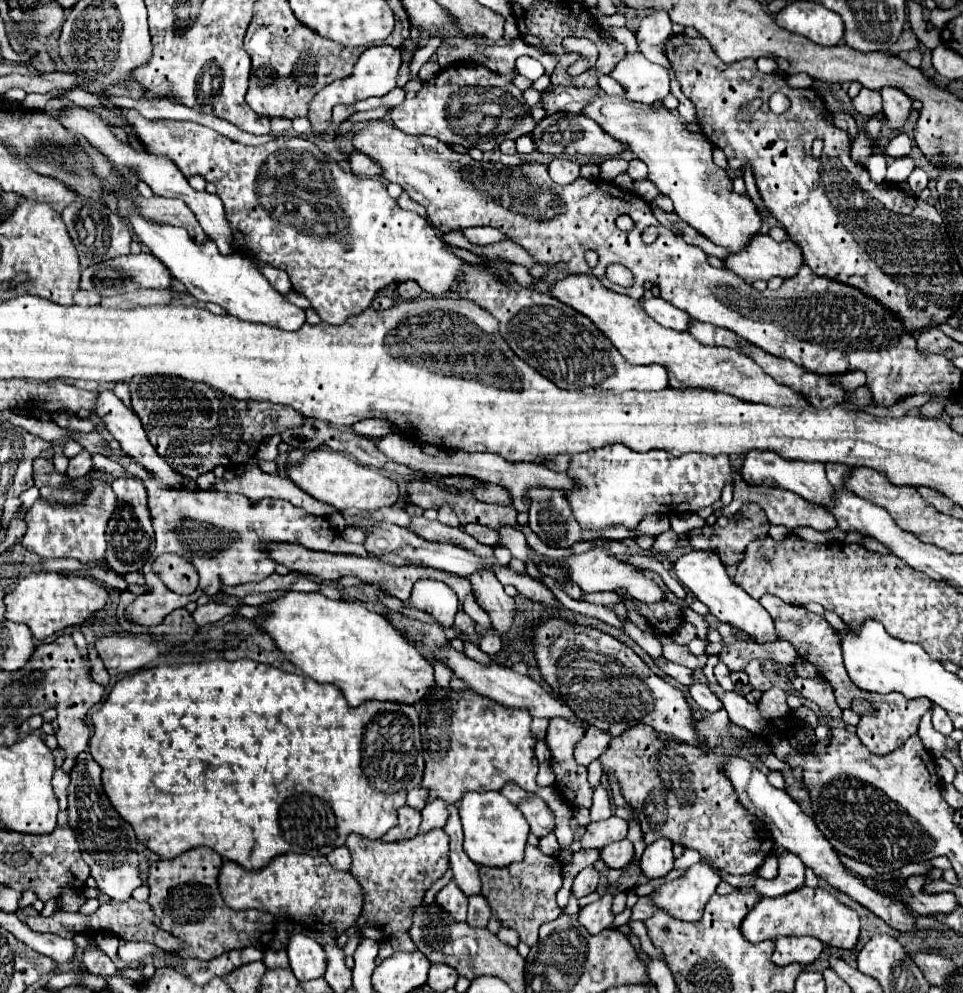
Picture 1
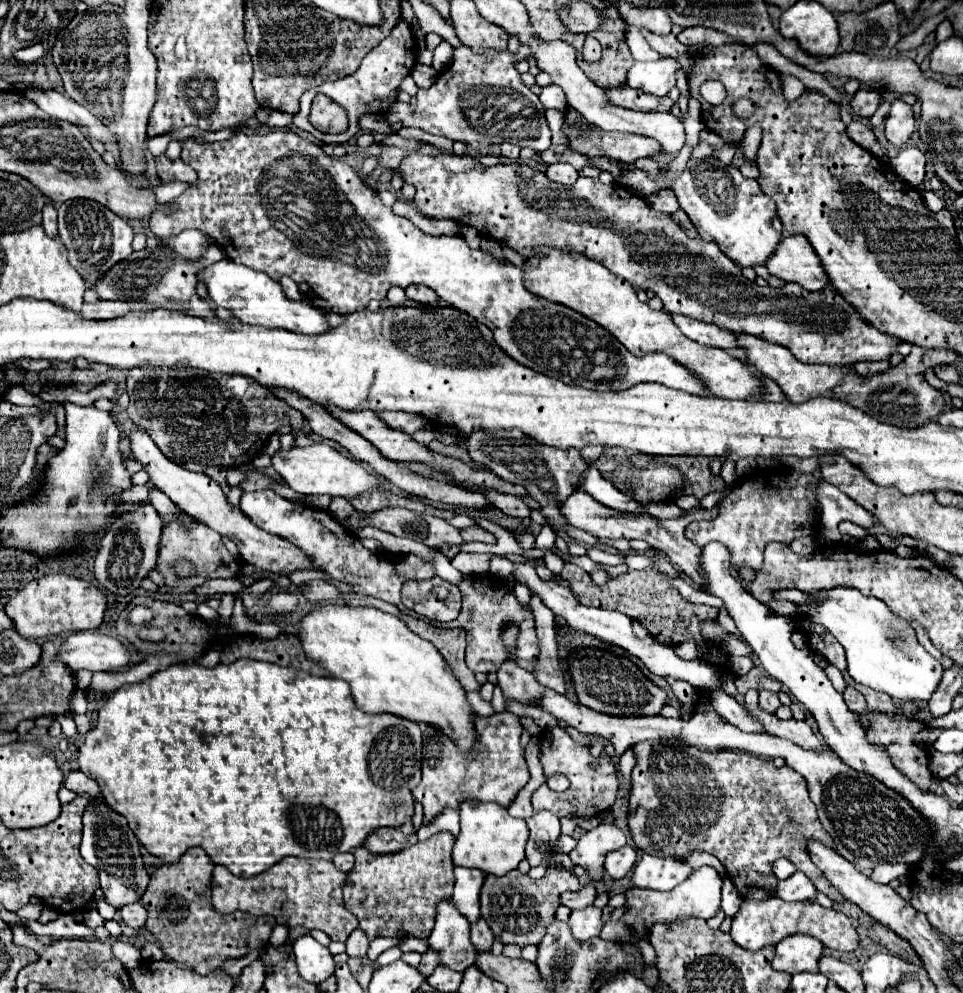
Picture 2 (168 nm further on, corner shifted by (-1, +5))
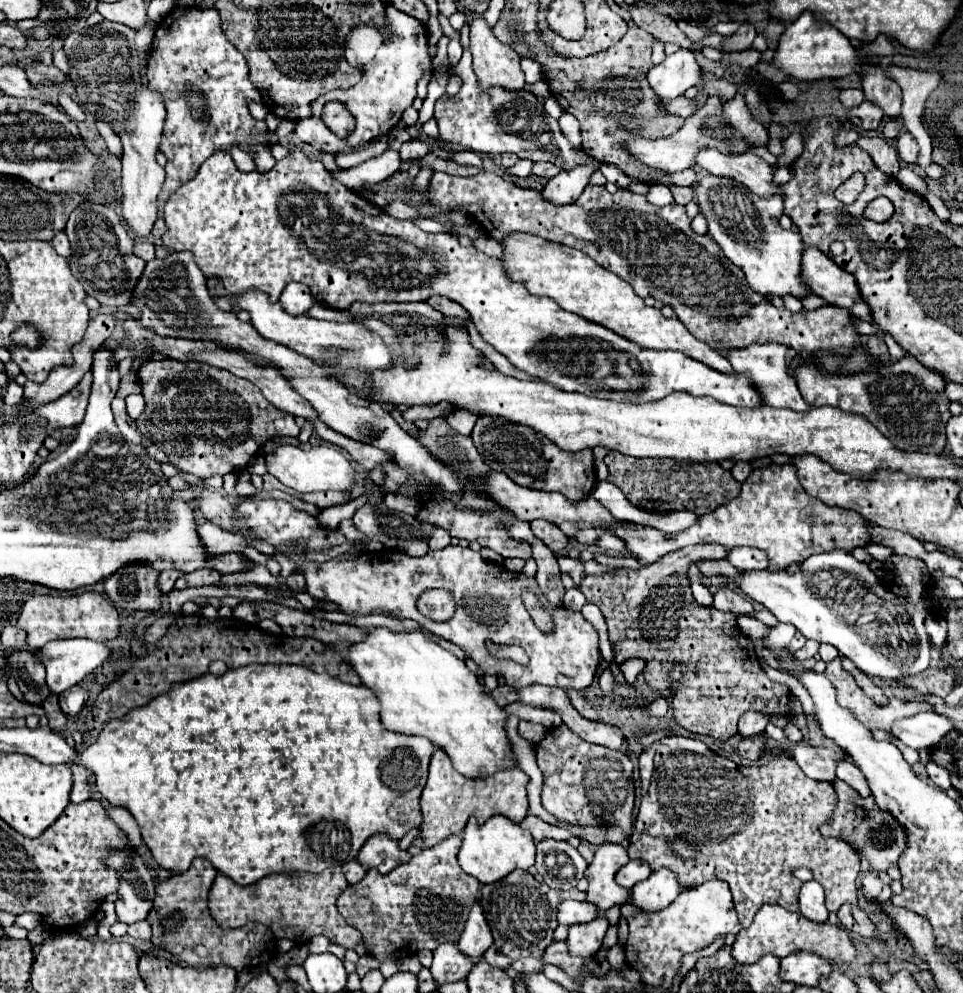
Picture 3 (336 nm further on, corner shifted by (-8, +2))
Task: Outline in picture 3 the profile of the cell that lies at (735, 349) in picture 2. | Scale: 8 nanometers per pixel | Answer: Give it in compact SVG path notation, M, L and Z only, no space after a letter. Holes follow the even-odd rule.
M716 343L714 351L724 355L732 363L732 367L736 369L738 375L746 375L748 379L752 379L752 383L758 389L764 405L786 407L786 409L794 409L794 411L808 411L810 409L810 405L802 399L802 395L800 395L800 391L796 387L796 381L790 375L790 367L788 367L788 361L786 361L786 355L788 355L786 345L778 345L778 343L758 345L758 343L752 343L750 347L728 349L726 345Z

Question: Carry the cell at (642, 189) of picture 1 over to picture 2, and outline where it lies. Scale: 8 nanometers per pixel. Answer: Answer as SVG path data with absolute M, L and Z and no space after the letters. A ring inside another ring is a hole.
M551 146L549 150L541 152L539 156L541 156L541 162L543 162L543 164L569 162L569 164L573 164L573 166L575 166L575 168L579 168L579 170L581 170L583 166L587 166L587 162L589 162L589 158L587 158L587 156L583 156L583 154L575 152L575 150L567 148L567 146Z

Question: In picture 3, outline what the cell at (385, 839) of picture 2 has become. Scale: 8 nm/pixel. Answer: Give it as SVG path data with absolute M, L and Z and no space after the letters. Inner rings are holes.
M388 835L370 837L358 853L358 861L364 869L378 869L380 873L388 873L394 867L406 863L412 855L398 847L398 841L388 839Z

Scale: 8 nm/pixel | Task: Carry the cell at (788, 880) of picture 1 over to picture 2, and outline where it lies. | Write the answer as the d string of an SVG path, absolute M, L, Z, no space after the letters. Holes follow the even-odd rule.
M795 872L793 876L779 882L777 896L785 902L815 902L817 890L803 872Z

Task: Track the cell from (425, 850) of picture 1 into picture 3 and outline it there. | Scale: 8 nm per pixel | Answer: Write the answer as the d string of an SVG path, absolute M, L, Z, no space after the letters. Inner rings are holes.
M450 835L440 845L424 849L386 875L368 869L362 881L348 885L338 897L338 911L350 925L362 931L362 943L378 961L396 961L422 949L434 951L444 941L458 941L468 907L480 891L480 883L464 873L456 861L460 843L460 835Z

